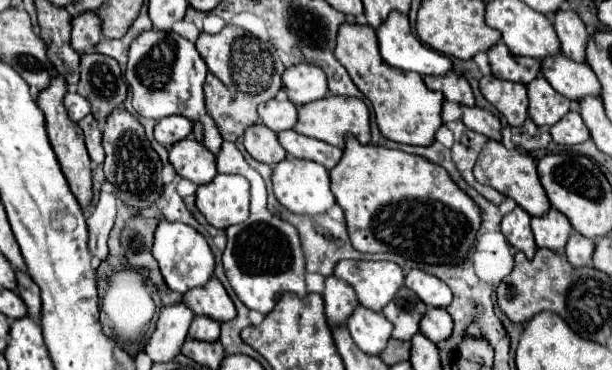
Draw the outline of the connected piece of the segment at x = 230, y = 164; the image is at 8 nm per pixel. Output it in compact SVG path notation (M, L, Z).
M224 142L222 144L222 154L218 158L218 172L228 172L228 174L242 174L250 180L252 186L252 204L250 204L250 218L242 224L230 226L226 230L228 234L228 244L222 254L222 264L228 276L230 286L234 288L236 296L250 308L258 310L262 314L268 314L276 300L284 292L294 292L300 298L308 294L306 284L304 284L304 274L306 274L306 256L302 256L302 242L298 236L298 230L268 212L266 208L266 186L262 176L252 170L240 150L236 148L234 142Z

